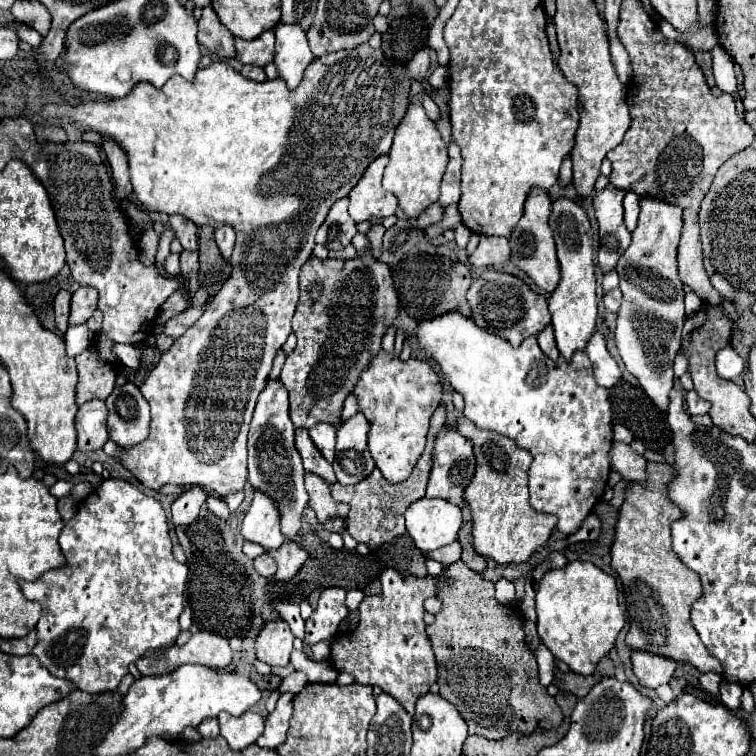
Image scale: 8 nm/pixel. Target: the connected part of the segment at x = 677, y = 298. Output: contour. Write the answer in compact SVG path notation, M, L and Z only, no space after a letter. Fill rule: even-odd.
M641 197L641 213L639 213L639 225L633 231L633 241L627 247L625 255L617 261L617 273L619 273L619 289L623 293L621 307L617 313L617 329L615 329L615 343L619 347L621 359L625 361L625 367L639 379L645 393L651 397L651 401L661 409L667 411L669 405L669 391L673 387L673 361L677 357L677 351L681 349L681 329L685 321L685 309L683 309L683 297L685 297L685 285L681 283L677 275L677 245L681 237L681 207L669 205L651 197Z

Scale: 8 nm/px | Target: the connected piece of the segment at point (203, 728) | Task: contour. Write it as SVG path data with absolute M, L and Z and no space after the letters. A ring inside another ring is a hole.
M203 719L197 729L199 729L199 733L203 737L217 737L219 735L219 723L217 723L217 719Z

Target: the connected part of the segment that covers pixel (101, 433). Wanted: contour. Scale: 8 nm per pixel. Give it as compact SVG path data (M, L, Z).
M101 399L83 403L75 417L81 451L97 451L107 441L107 407Z

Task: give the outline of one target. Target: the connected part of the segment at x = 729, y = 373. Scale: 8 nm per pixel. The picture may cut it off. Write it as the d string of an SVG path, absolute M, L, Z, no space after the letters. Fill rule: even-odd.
M733 345L729 347L723 347L719 353L717 353L717 375L719 377L725 377L725 379L735 379L737 375L741 375L743 371L743 359L737 355L737 351L733 349Z

